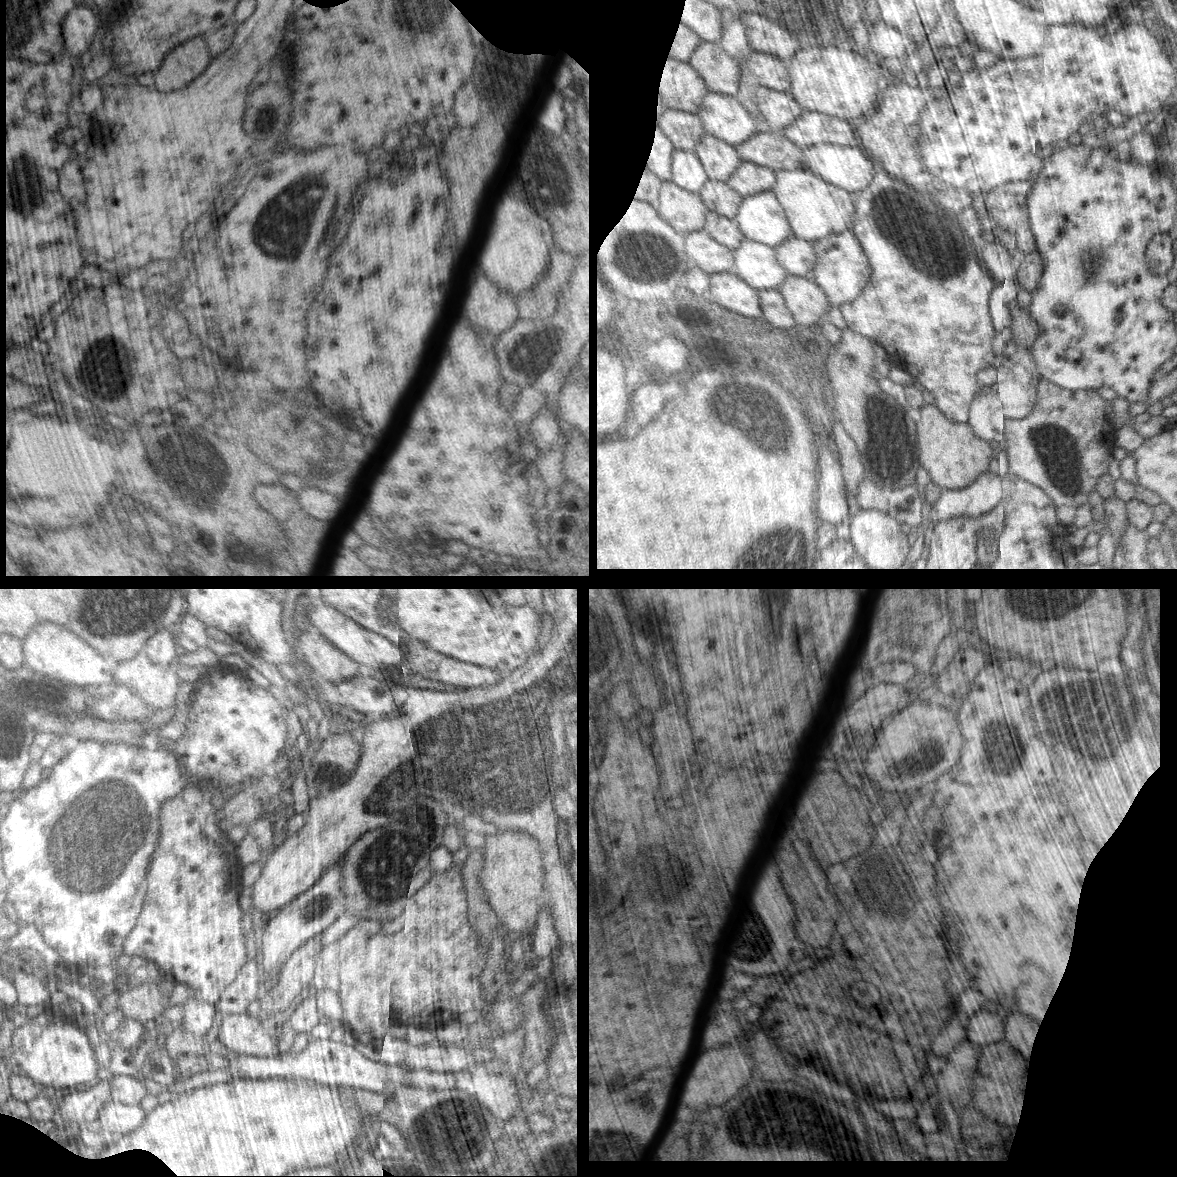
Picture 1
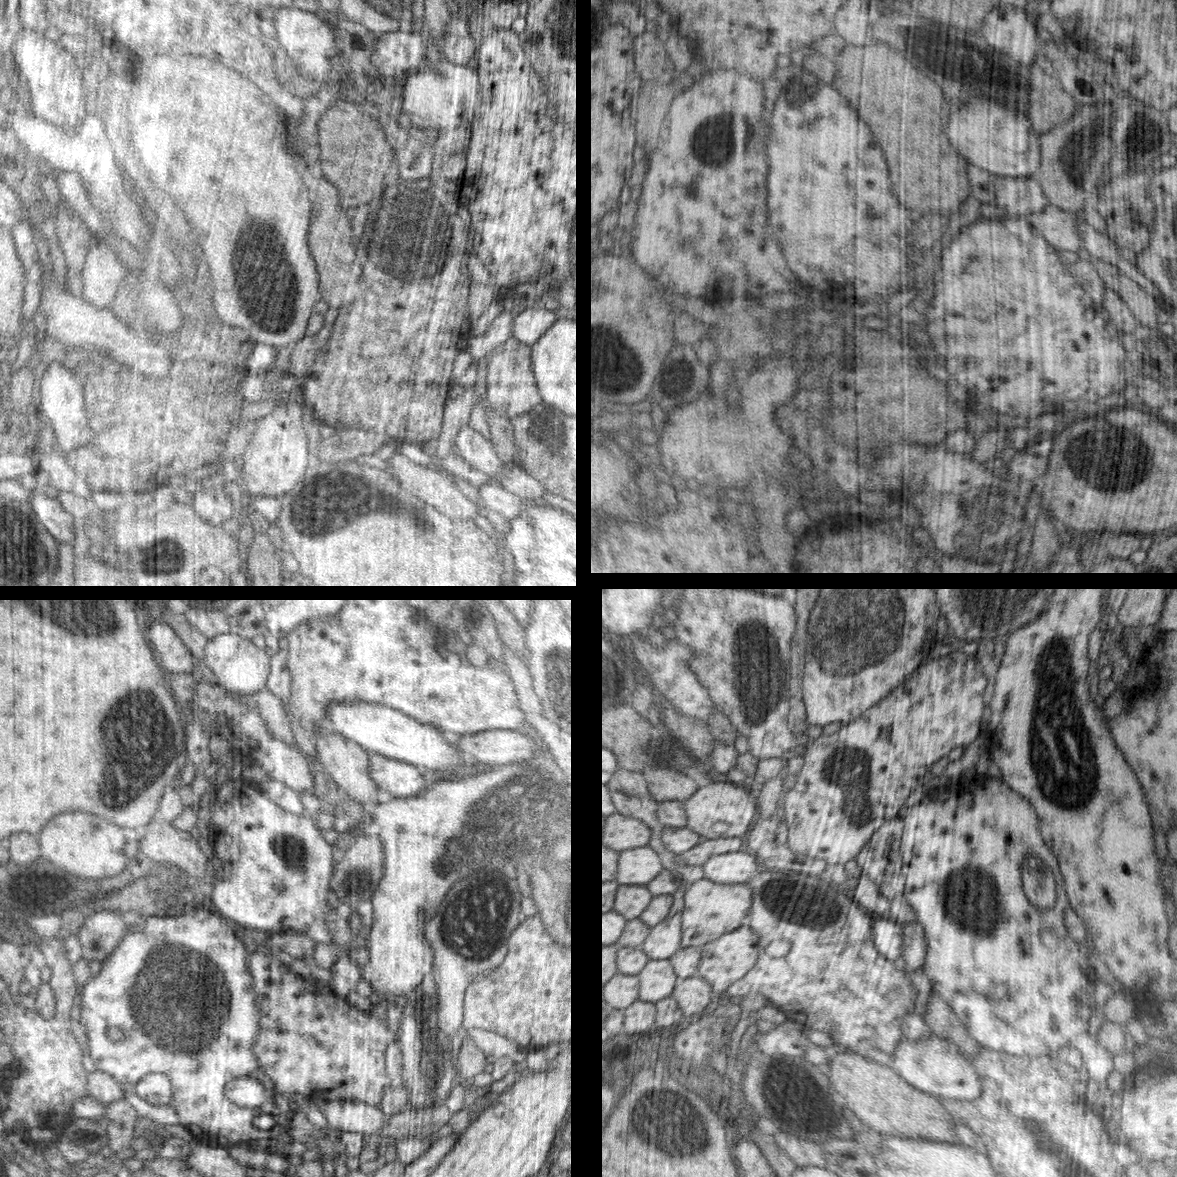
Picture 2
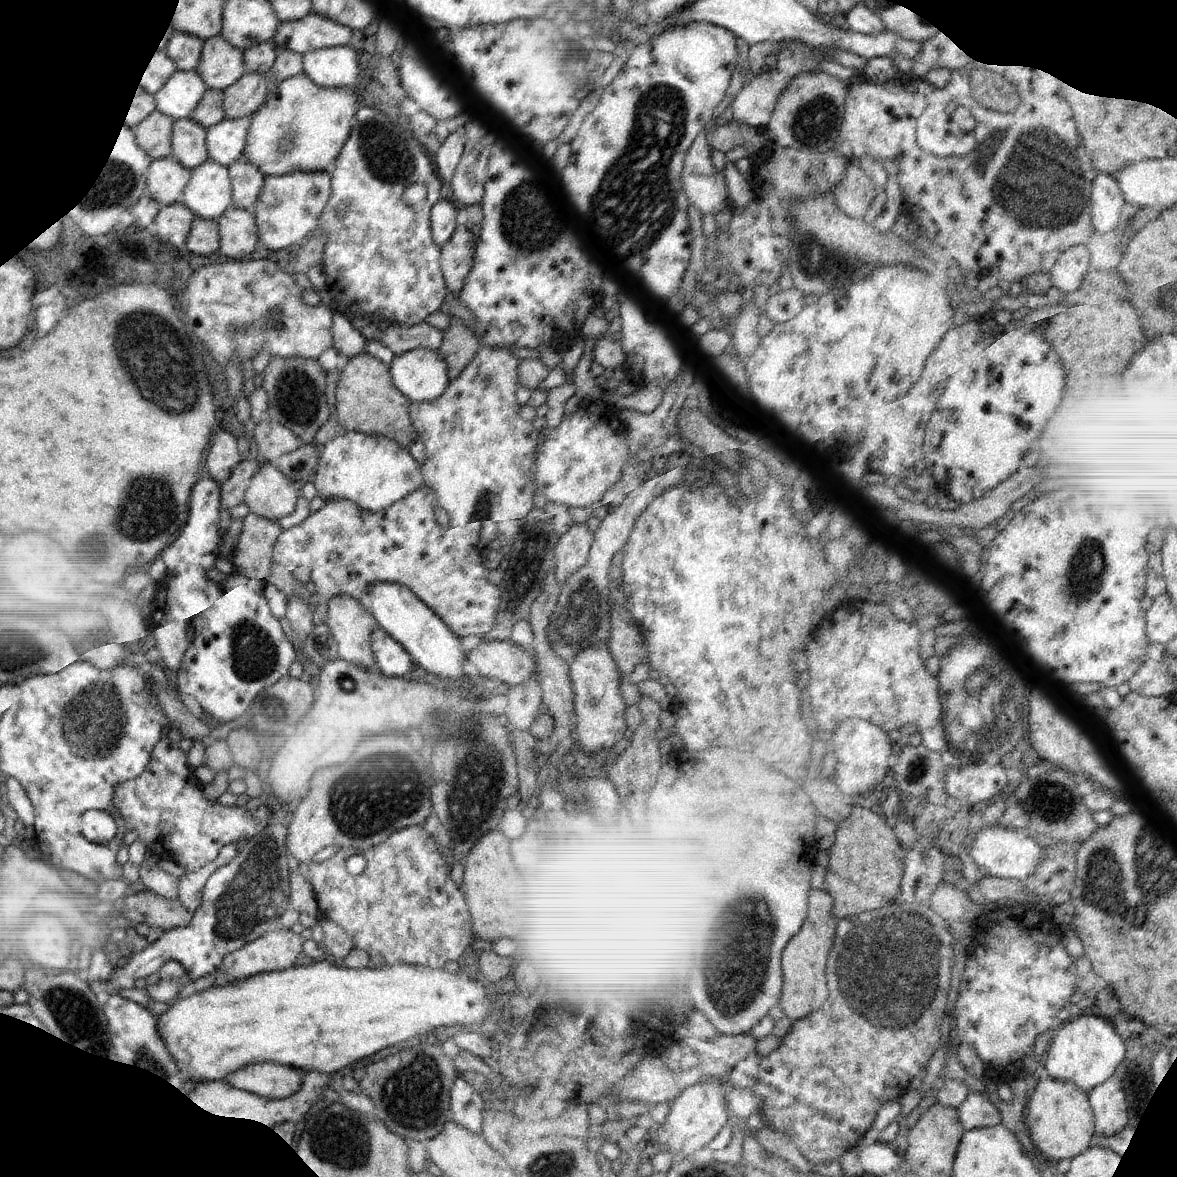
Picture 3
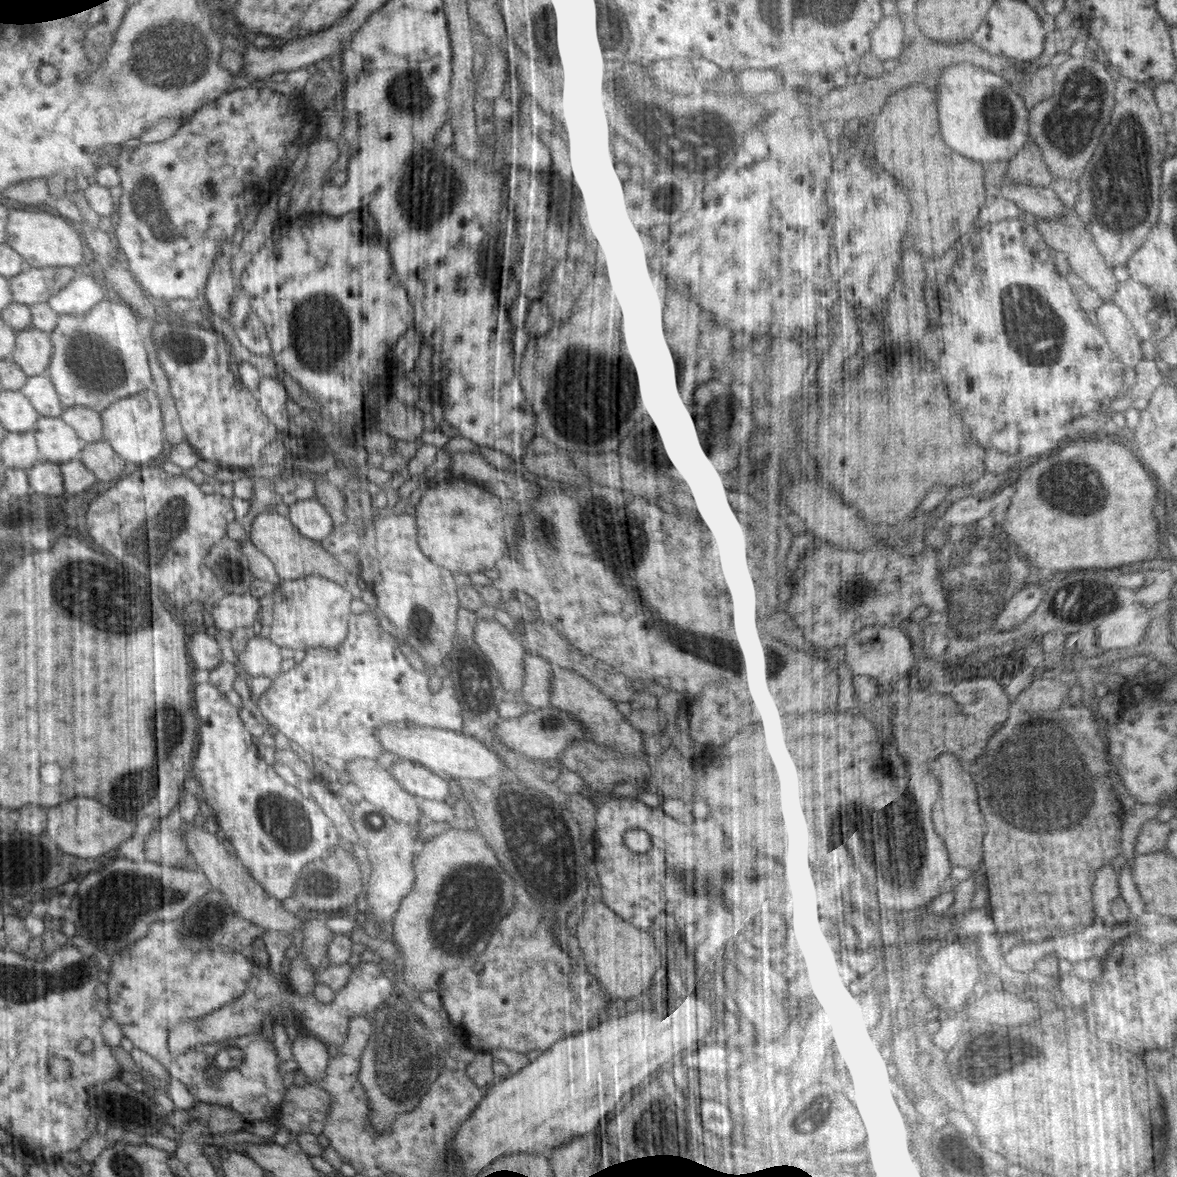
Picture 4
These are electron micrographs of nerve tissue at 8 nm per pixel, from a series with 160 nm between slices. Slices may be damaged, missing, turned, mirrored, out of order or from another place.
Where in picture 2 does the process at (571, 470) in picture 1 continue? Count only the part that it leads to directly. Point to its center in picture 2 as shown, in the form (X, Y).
(1144, 304)

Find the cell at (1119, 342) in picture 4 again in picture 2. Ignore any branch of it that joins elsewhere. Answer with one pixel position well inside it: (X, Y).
(1121, 313)

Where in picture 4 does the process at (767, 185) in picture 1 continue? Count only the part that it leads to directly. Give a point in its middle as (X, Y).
(33, 347)

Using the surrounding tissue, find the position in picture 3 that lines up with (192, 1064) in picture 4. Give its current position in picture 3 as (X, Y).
(57, 814)

